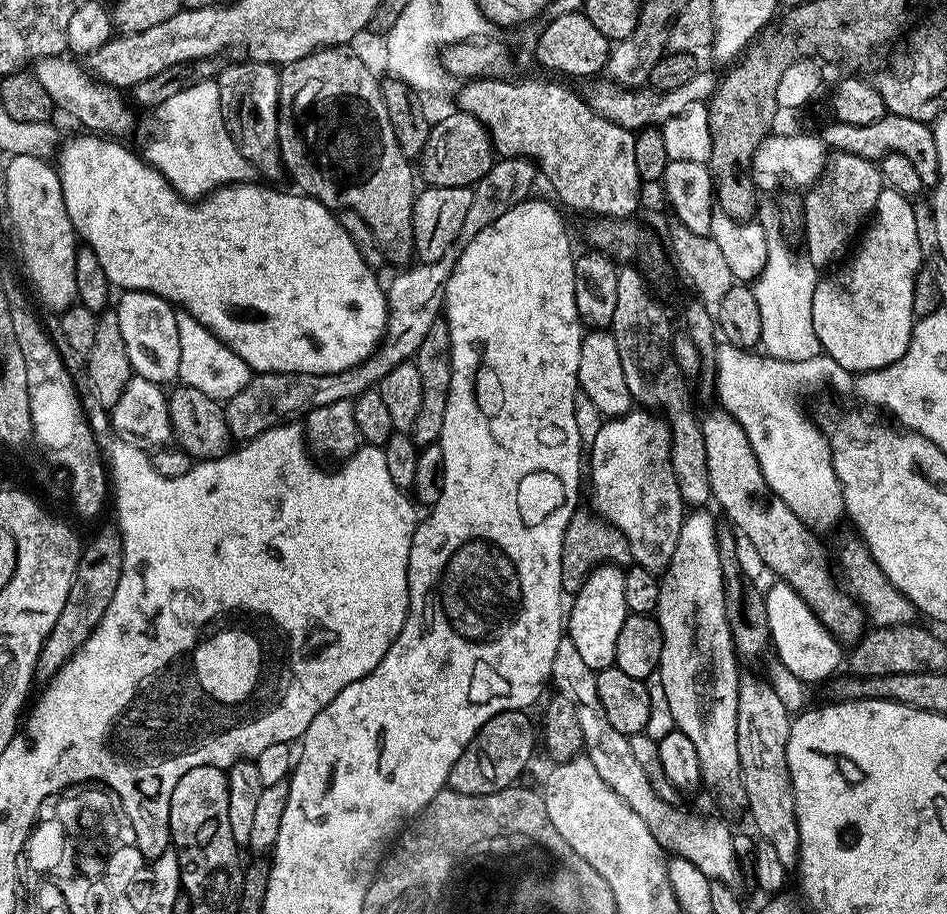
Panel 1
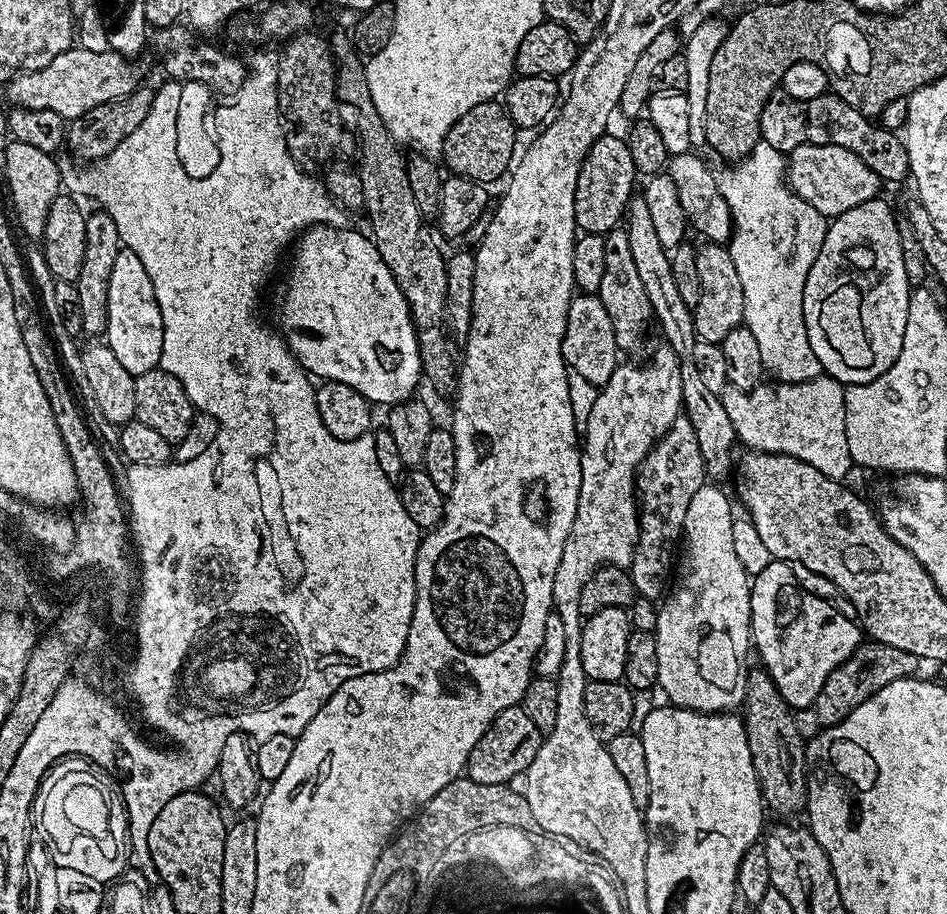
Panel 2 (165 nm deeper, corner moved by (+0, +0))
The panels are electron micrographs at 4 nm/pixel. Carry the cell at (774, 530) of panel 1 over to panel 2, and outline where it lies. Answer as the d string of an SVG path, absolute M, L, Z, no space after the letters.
M634 194L628 200L628 211L622 221L626 238L630 238L630 258L634 258L634 266L642 278L642 287L646 290L646 298L650 298L650 306L655 323L660 323L663 343L674 350L680 357L682 370L683 415L688 417L690 426L694 426L694 434L698 438L698 447L702 450L704 471L709 477L724 476L733 471L734 455L732 451L738 448L738 437L730 422L730 414L726 414L721 393L711 392L698 375L694 366L694 346L697 334L694 330L693 309L682 302L678 295L678 286L674 283L674 274L670 270L669 249L658 242L658 234L654 234L654 221L650 219L650 206L644 201L643 195Z

